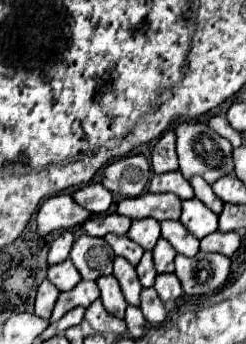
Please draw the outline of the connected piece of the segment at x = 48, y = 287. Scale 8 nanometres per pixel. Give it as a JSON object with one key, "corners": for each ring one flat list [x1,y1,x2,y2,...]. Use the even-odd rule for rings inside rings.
{"corners":[[45,279,45,281,39,285,37,297,35,297,35,315,37,315,37,317,43,317,43,319,49,319,57,297,59,297,59,289,57,289,51,281]]}

